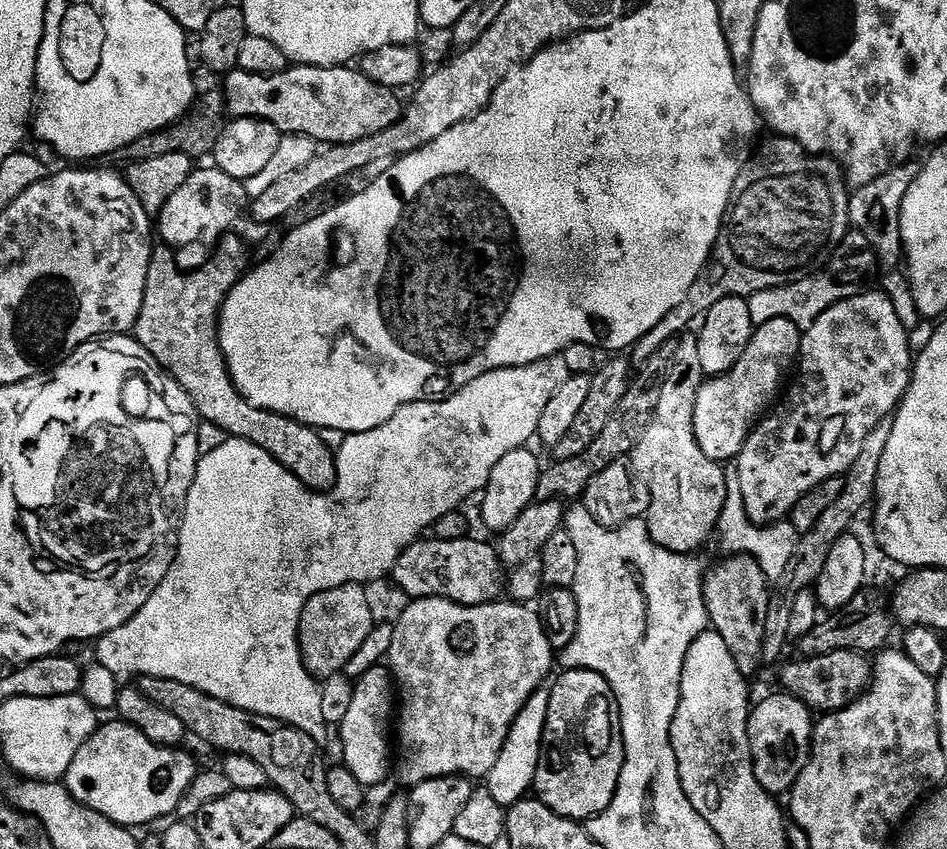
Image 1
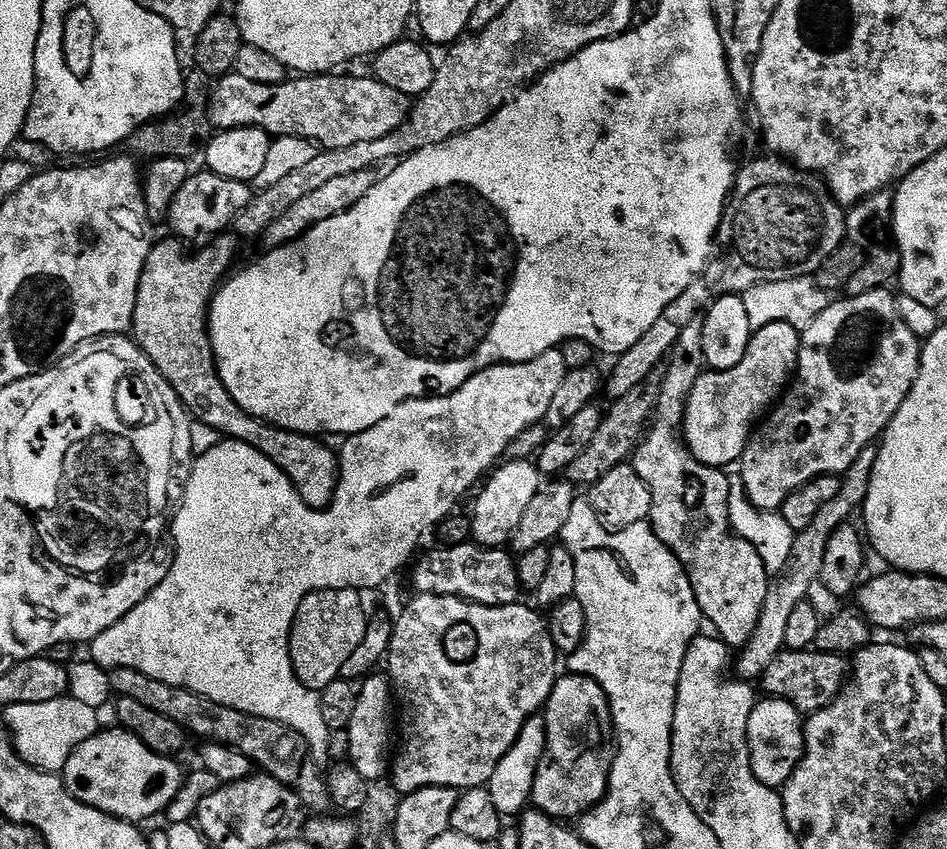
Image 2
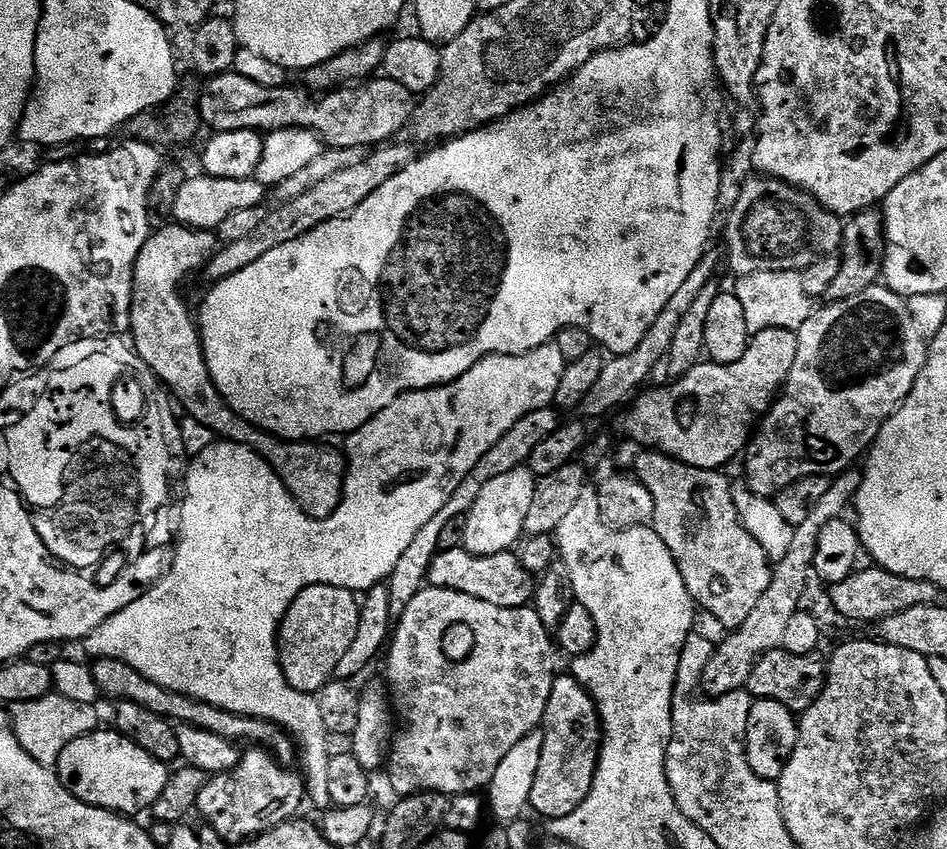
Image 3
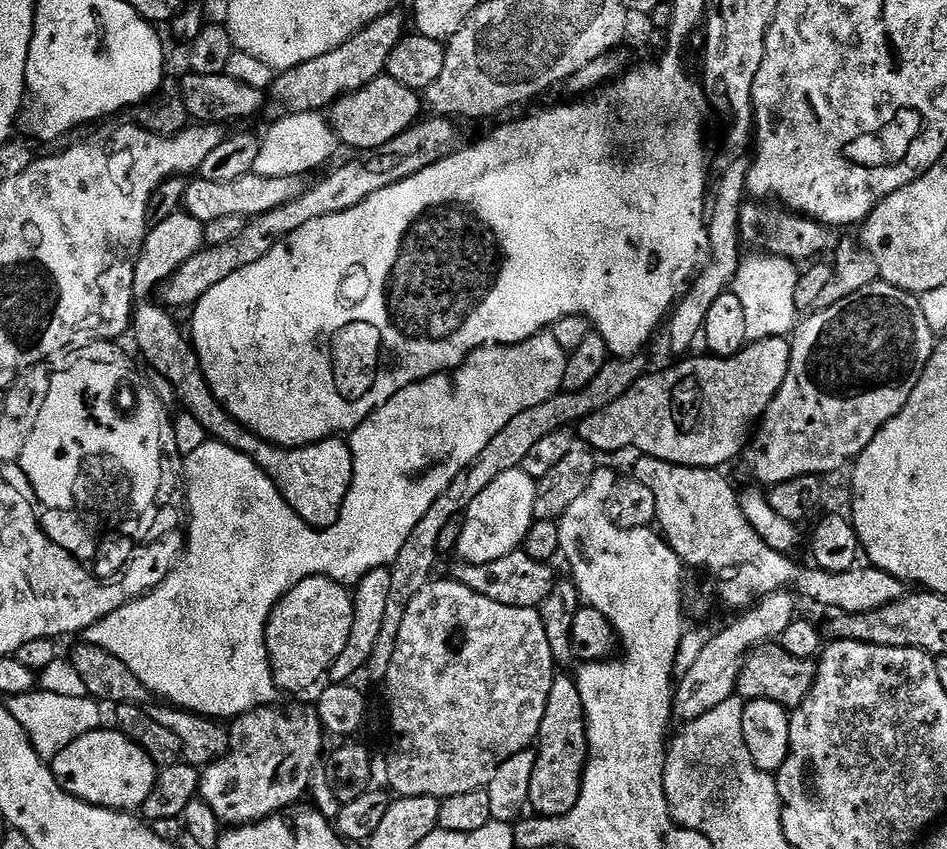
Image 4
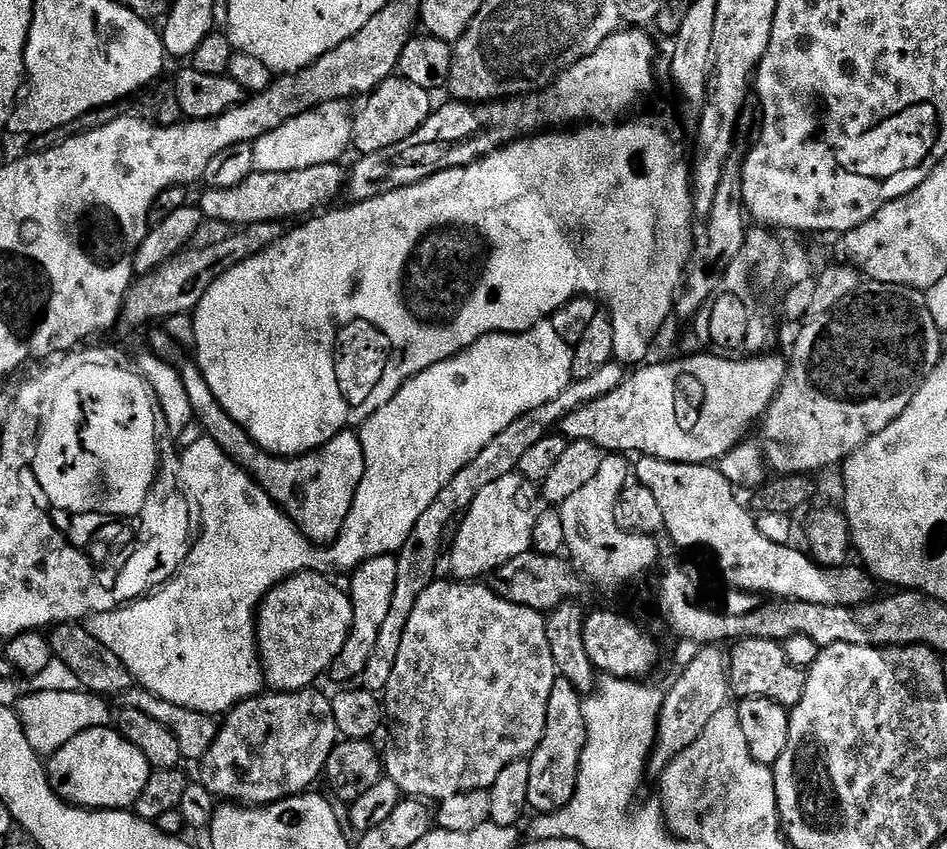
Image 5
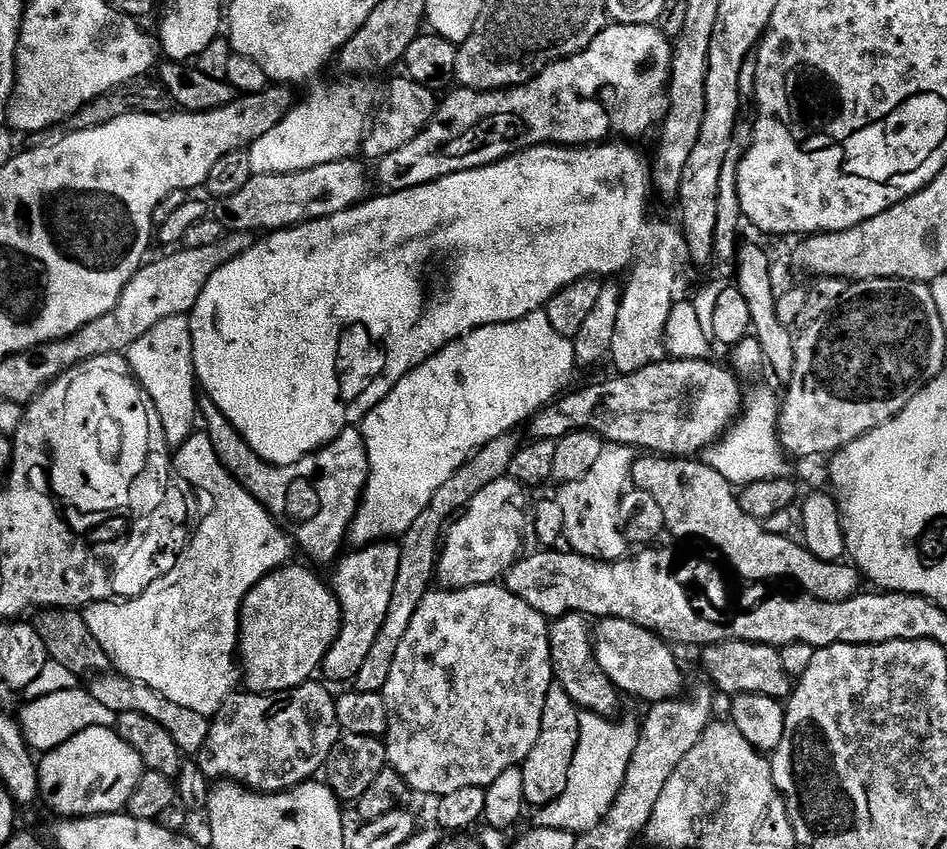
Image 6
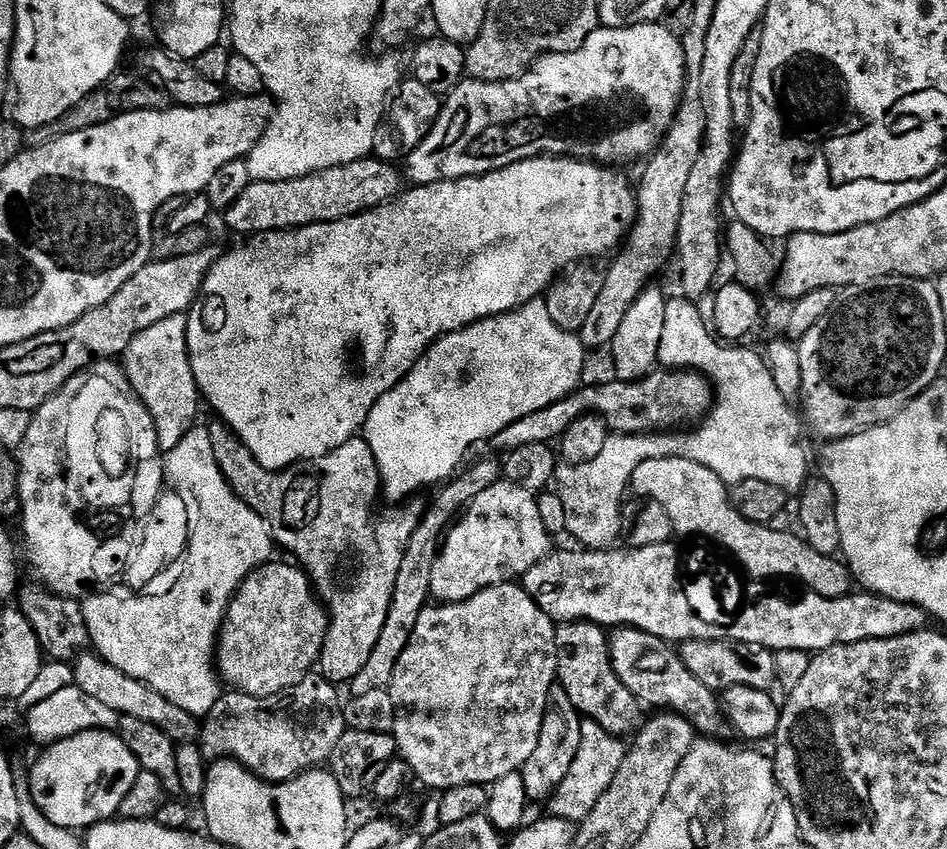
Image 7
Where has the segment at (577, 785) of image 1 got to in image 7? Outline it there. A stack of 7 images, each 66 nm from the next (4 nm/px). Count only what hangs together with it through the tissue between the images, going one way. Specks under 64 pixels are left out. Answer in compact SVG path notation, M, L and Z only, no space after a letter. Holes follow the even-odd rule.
M558 682L553 684L546 698L546 710L542 718L542 730L538 734L538 746L534 746L534 754L530 754L522 769L529 801L547 801L549 796L556 793L558 786L562 786L562 778L570 774L574 754L578 754L578 742L582 742L581 719L566 690Z

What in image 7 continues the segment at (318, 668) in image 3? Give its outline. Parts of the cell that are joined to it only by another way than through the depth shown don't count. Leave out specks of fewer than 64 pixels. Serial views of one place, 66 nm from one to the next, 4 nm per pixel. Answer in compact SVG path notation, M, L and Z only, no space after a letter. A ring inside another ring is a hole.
M269 562L254 569L242 582L228 607L216 641L216 671L229 689L251 696L273 696L313 671L328 633L328 613L320 603L307 572L295 563Z

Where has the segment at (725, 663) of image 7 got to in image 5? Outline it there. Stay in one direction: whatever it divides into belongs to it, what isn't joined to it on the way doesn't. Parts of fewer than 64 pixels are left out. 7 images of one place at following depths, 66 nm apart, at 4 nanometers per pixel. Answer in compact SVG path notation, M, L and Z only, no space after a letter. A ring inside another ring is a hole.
M750 636L737 639L732 646L728 662L728 678L733 697L740 700L766 698L789 710L798 706L798 702L802 702L802 690L806 690L808 673L805 669L794 666L790 658L786 658L786 650L781 641Z

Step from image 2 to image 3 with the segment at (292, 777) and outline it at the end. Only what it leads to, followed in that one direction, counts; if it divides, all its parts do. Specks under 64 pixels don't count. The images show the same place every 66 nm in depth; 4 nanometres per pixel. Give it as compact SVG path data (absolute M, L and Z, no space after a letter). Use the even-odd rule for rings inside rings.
M114 658L97 659L91 665L91 670L94 674L94 682L105 701L108 699L112 700L111 702L122 700L135 702L138 706L150 710L150 714L158 714L176 724L189 724L195 728L210 730L212 734L218 734L218 738L237 742L252 740L248 742L256 746L263 746L275 759L281 762L292 762L288 760L294 759L296 752L298 756L297 745L296 748L292 745L293 737L283 728L269 724L266 720L256 720L252 716L239 716L233 712L222 710L218 706L203 704L201 700L178 694L174 690L166 690L166 686L158 686L158 682L150 682L145 676L138 674L138 670L134 670L134 666L126 666L126 662L121 660Z

